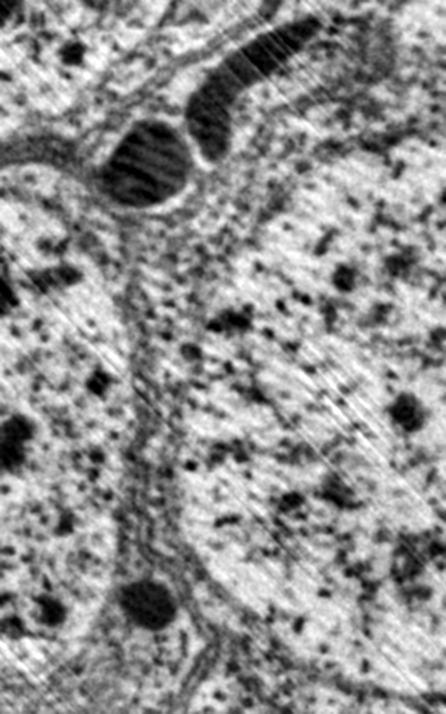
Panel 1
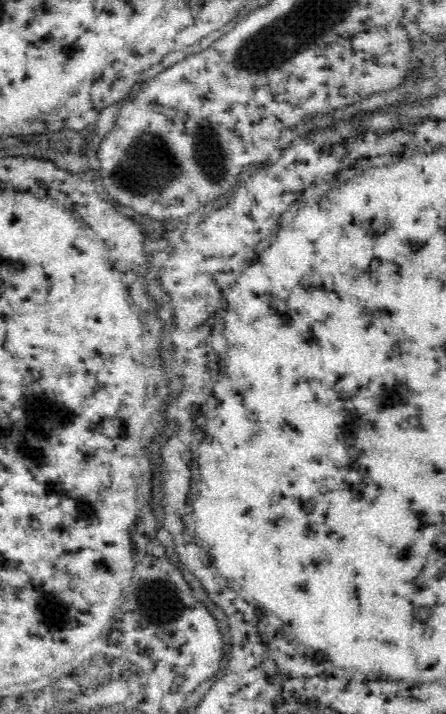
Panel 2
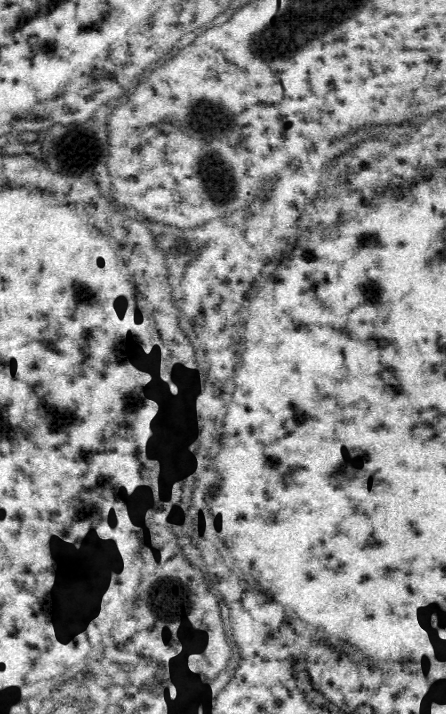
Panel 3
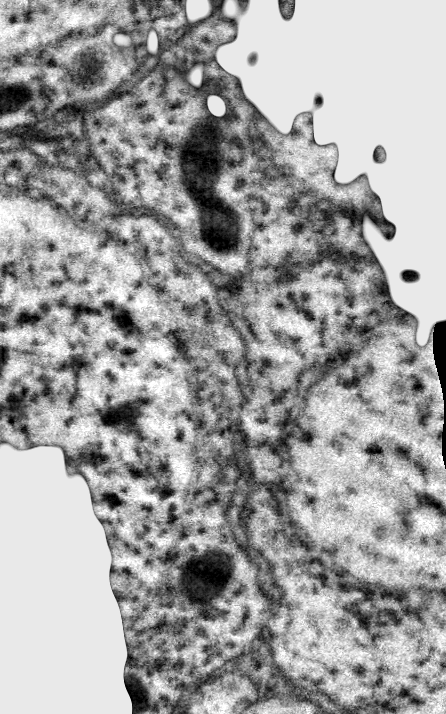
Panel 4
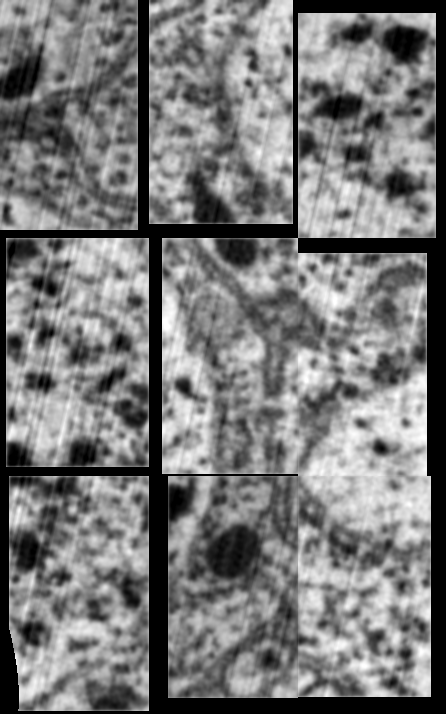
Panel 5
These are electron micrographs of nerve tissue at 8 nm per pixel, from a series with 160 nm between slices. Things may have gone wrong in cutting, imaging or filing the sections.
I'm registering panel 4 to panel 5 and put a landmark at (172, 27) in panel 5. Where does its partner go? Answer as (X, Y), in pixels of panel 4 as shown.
(177, 41)

